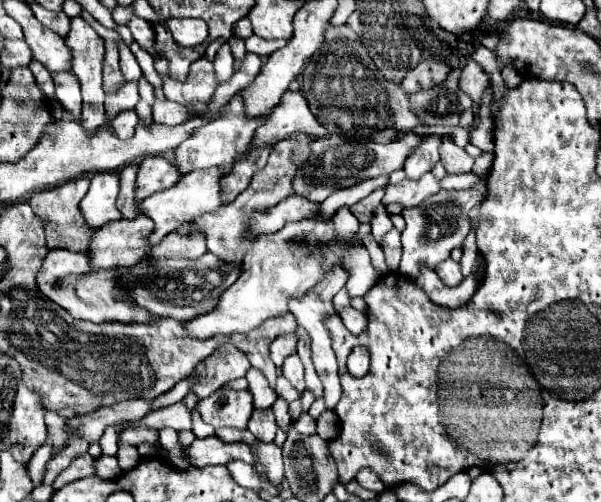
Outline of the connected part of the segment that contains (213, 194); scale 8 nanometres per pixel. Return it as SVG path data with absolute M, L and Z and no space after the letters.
M205 168L205 170L191 170L189 174L181 176L179 182L175 186L171 186L169 190L163 192L155 192L151 196L147 196L145 200L141 200L137 204L137 210L151 218L155 228L149 236L149 244L159 244L161 238L169 232L173 232L175 228L179 228L185 220L195 220L205 212L215 212L221 206L221 186L219 186L221 176L217 174L217 168Z

